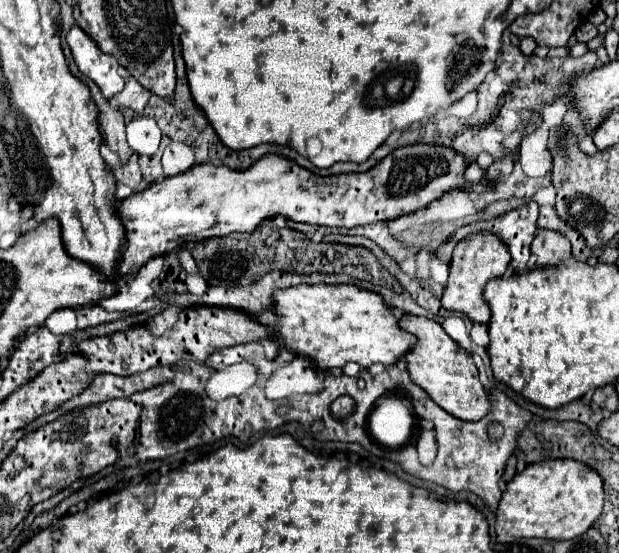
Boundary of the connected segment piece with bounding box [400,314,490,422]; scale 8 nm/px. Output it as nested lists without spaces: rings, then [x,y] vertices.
[[[404,314],[400,318],[400,328],[410,332],[410,334],[412,334],[412,328],[436,328],[436,334],[414,334],[416,344],[404,356],[406,358],[406,370],[408,370],[410,380],[414,384],[418,384],[422,390],[426,390],[428,396],[440,408],[444,408],[448,414],[452,414],[460,420],[476,422],[490,412],[488,392],[478,378],[478,370],[476,370],[472,356],[464,348],[460,348],[442,330],[442,326],[438,322],[434,322],[430,318],[418,318],[418,316],[406,316]]]

